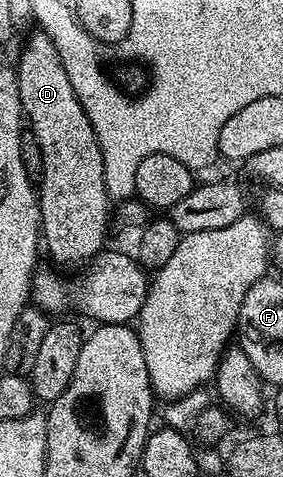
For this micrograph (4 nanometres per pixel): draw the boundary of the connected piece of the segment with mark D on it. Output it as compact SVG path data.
M34 31L27 39L18 65L16 61L16 76L29 132L34 133L36 143L40 143L42 189L40 185L38 219L45 252L46 249L50 252L55 266L85 266L107 244L110 213L112 217L112 199L106 194L104 159L96 131L92 131L92 123L88 123L88 115L84 107L80 107L76 91L72 91L72 83L48 35Z

